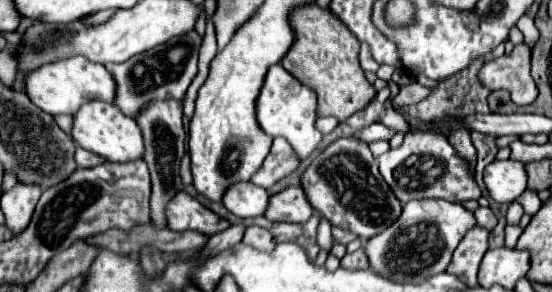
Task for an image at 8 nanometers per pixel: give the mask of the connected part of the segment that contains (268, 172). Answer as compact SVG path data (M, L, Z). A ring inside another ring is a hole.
M276 138L270 154L266 156L260 170L256 170L256 174L250 180L256 186L268 188L274 182L278 182L280 178L294 172L298 168L298 164L300 164L300 158L296 158L296 154L292 154L292 146L288 146L288 142L284 142L284 138Z

